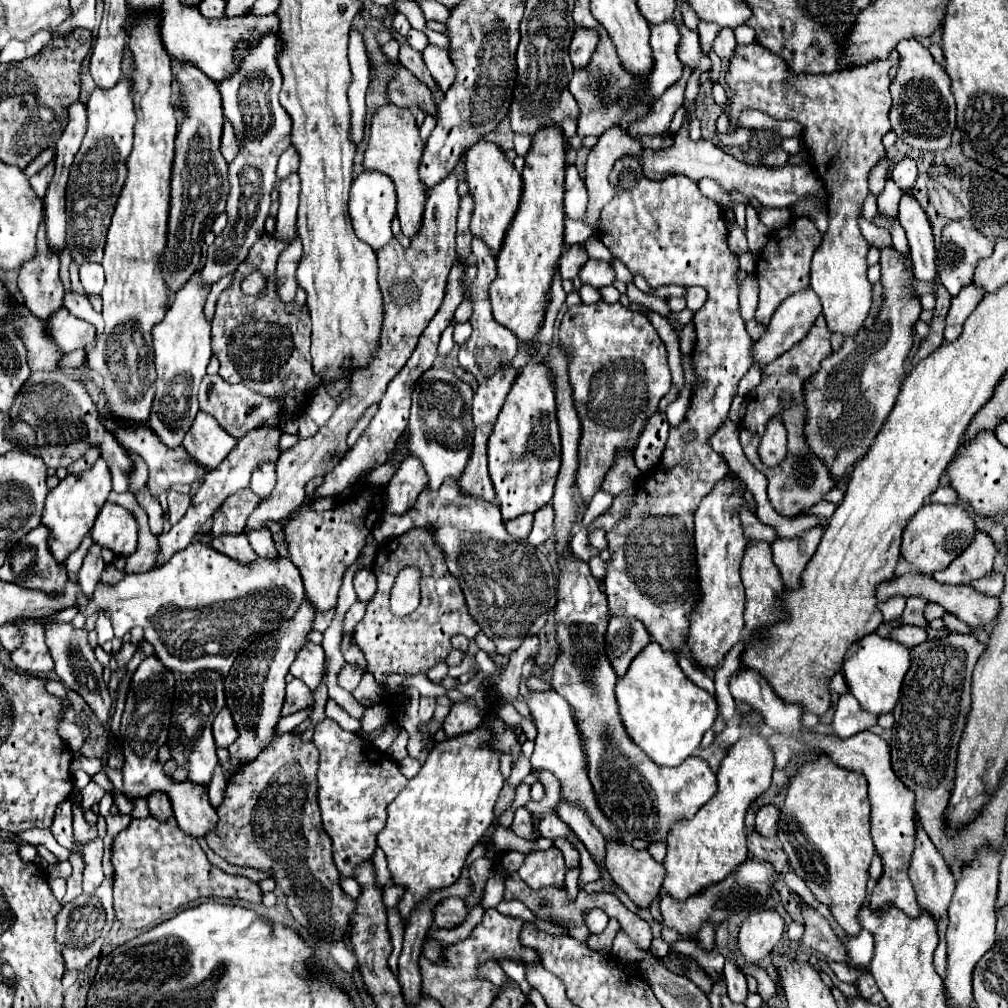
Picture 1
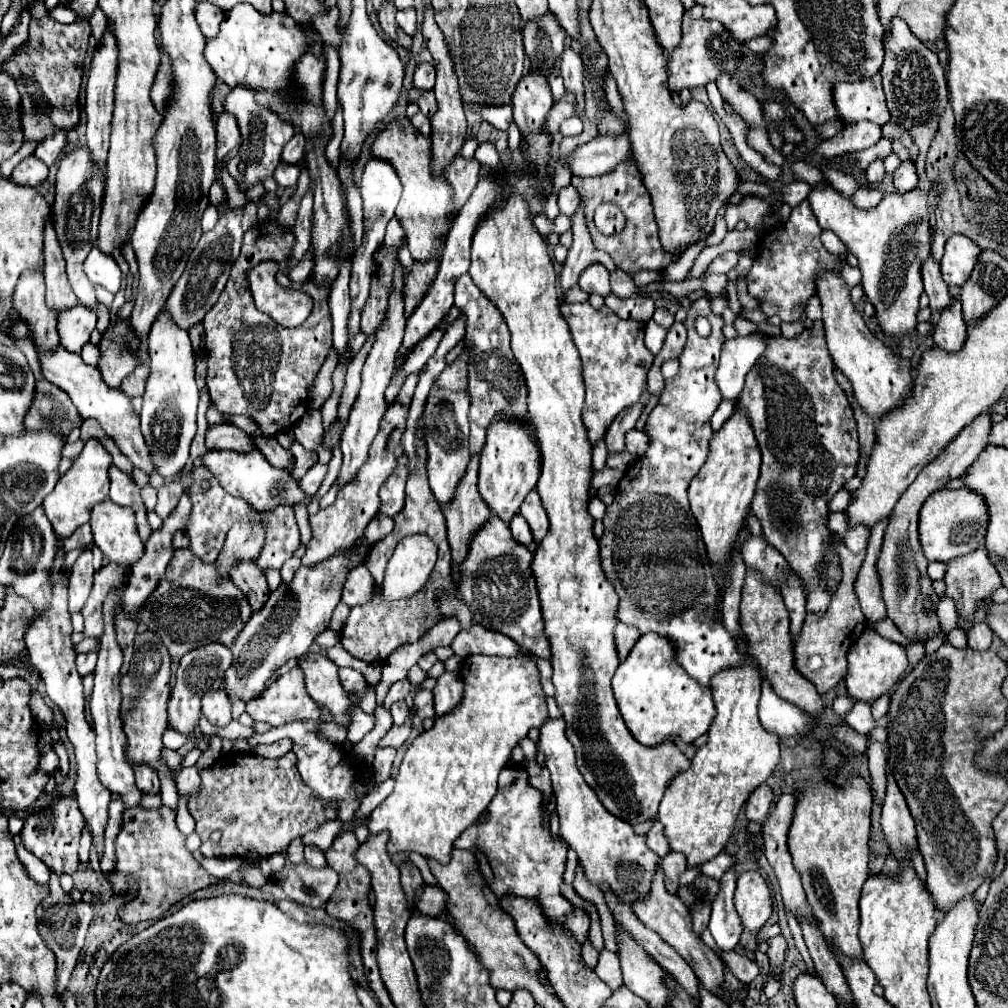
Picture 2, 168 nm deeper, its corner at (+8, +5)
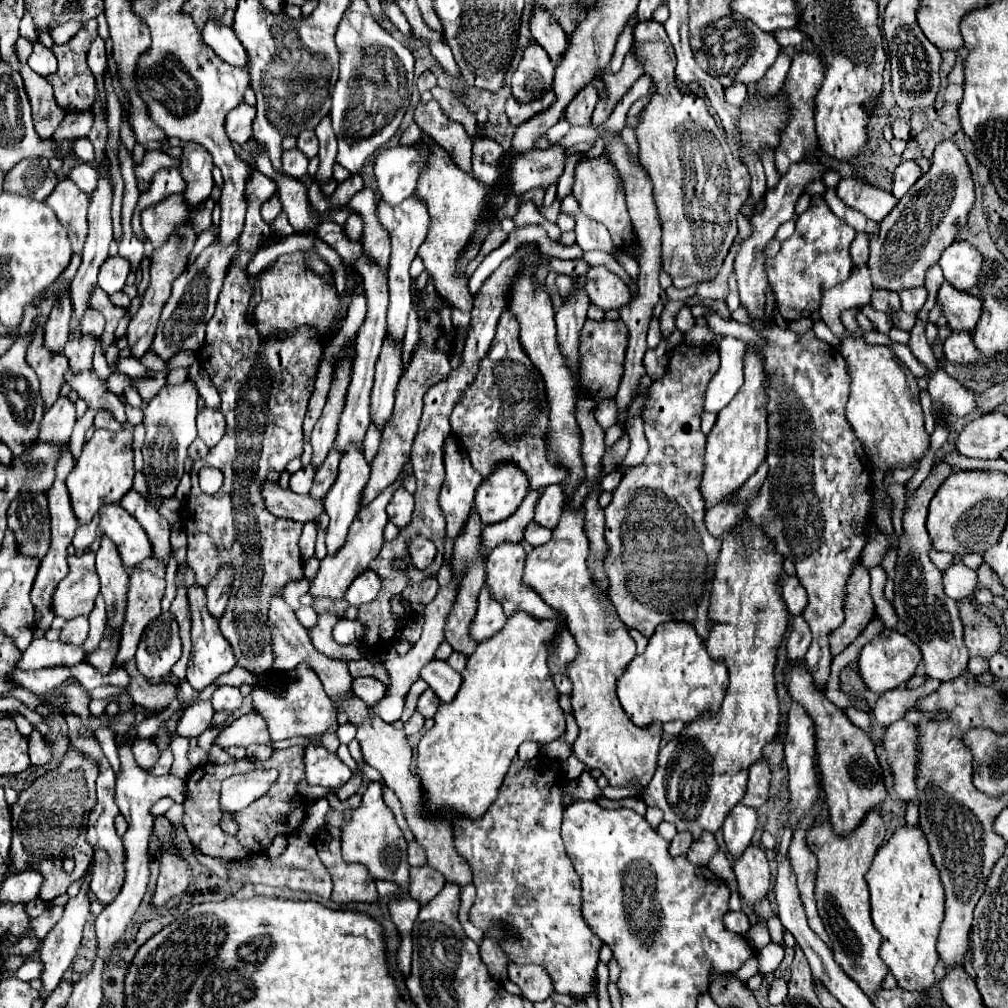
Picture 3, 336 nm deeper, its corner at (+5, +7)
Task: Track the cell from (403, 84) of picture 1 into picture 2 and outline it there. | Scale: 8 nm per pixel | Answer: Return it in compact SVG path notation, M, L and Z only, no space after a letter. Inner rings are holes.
M416 87L408 89L408 103L416 103L426 117L430 117L436 111L436 99L432 91L416 89Z

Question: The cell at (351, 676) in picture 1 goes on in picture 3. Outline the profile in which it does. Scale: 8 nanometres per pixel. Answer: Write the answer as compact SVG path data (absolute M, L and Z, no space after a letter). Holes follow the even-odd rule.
M357 677L353 681L353 693L367 705L375 705L385 695L385 685L375 677Z

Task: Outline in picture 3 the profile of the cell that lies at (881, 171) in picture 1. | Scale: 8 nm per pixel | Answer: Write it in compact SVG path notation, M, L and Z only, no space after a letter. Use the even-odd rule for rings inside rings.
M901 117L901 119L895 119L895 123L893 123L893 135L897 137L897 139L909 139L909 117Z

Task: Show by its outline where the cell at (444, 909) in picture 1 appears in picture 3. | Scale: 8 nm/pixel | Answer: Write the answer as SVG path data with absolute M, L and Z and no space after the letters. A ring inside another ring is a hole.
M411 867L409 871L409 895L419 901L419 905L427 905L437 893L441 893L441 889L445 887L445 877L429 867Z

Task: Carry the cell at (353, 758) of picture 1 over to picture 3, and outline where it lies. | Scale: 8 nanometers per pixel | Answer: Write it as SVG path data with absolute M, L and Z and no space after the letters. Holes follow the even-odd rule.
M307 747L305 749L305 779L309 785L321 787L341 787L349 781L351 769L341 763L335 753L329 753L325 747Z

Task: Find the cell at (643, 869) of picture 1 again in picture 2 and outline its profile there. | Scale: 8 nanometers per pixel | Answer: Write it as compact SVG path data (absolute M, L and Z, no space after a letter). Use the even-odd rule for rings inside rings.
M658 865L656 869L656 875L652 879L652 885L650 885L650 893L648 897L644 899L636 899L634 905L632 905L634 913L638 915L638 919L652 931L656 931L670 947L676 949L676 953L694 969L696 977L702 981L702 985L714 993L714 987L720 987L722 981L724 981L724 973L722 973L722 961L714 955L714 951L704 945L704 941L694 935L694 929L692 929L692 915L690 915L690 909L678 899L674 897L672 893L668 893L664 889L664 869Z

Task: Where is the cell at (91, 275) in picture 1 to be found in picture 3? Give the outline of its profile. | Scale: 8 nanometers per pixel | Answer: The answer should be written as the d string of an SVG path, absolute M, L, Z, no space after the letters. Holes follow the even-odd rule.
M121 255L109 257L109 261L105 261L105 265L101 267L99 287L101 287L107 295L113 295L113 293L121 291L121 289L125 287L125 281L127 281L129 271L131 271L129 259L125 259L125 257L121 257Z

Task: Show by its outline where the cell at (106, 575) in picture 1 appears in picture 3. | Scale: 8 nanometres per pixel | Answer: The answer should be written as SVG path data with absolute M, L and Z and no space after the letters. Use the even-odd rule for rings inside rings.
M129 661L129 665L125 667L125 671L131 675L131 685L127 687L127 691L131 693L133 701L153 713L161 713L163 709L167 709L175 699L177 699L177 687L171 683L163 683L163 685L151 685L135 667L135 661Z

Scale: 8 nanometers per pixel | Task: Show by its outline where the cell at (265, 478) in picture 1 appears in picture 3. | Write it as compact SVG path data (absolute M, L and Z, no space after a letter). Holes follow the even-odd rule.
M199 409L197 413L197 431L199 437L209 445L217 445L217 441L223 437L225 431L225 417L217 409Z

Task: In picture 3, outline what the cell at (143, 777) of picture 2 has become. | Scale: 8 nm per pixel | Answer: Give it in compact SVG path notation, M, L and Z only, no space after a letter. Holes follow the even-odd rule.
M135 739L131 745L131 751L133 751L137 765L141 765L141 769L145 771L151 769L159 759L159 749L153 739Z

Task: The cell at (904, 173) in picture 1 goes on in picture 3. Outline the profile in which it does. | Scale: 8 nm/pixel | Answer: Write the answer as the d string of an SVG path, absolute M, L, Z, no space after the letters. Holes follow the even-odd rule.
M903 161L893 173L893 195L901 199L919 177L921 177L919 165L915 161Z

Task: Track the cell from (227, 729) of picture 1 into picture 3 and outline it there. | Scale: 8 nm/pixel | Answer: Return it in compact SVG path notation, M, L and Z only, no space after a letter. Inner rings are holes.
M223 685L223 687L217 687L217 691L213 693L211 697L213 701L213 707L215 711L221 711L221 709L227 709L227 711L235 711L241 707L241 693L239 693L239 687L231 687L231 685Z

